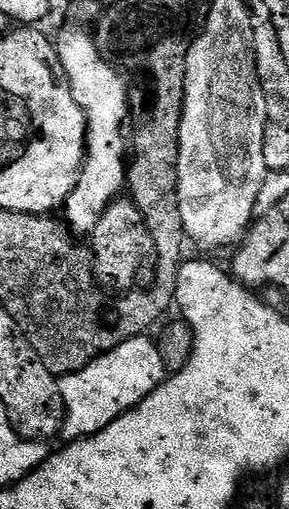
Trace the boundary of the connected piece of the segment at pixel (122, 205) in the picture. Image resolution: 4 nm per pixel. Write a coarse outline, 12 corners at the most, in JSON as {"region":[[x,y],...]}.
{"region":[[127,197],[89,236],[95,279],[108,293],[138,284],[152,250],[146,217]]}

